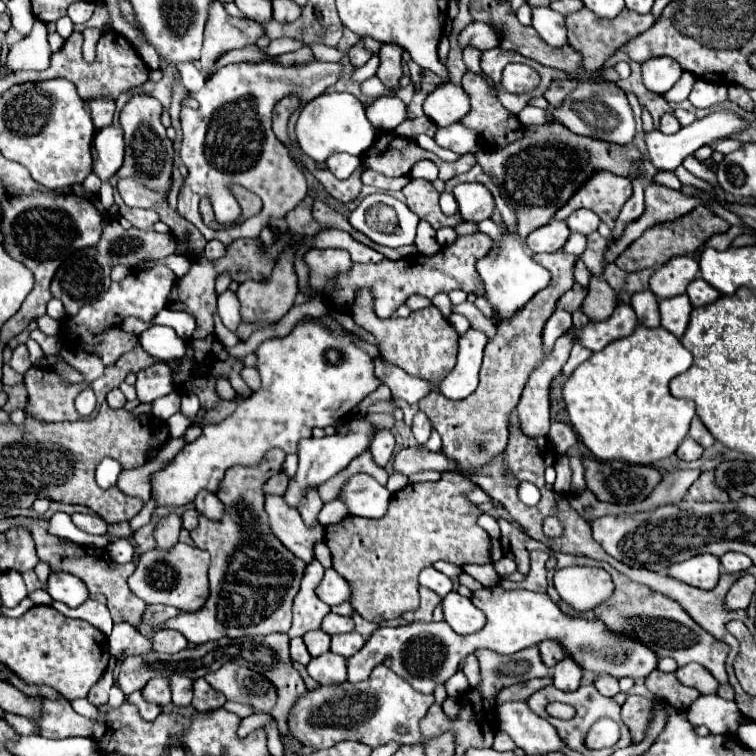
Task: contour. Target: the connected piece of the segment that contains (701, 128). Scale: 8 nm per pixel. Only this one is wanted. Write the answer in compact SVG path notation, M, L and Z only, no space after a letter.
M716 111L706 115L704 119L696 119L694 123L682 127L678 133L674 135L664 135L660 131L650 131L646 133L646 145L648 145L648 161L658 169L658 171L674 171L676 167L682 165L682 161L692 155L696 149L700 149L702 145L710 145L716 139L728 139L736 133L742 133L748 127L748 121L744 121L740 115L730 113L730 111Z

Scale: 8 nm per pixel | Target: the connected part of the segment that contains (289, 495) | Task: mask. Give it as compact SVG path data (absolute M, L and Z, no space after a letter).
M358 417L358 419L352 419L352 421L350 421L348 433L344 433L344 435L338 433L338 435L322 437L322 439L314 439L314 437L302 439L302 441L300 441L300 449L298 449L300 465L298 465L296 477L290 479L288 491L286 491L286 495L284 495L286 503L290 503L292 507L296 507L298 501L300 501L300 497L304 495L304 491L306 491L308 487L318 487L320 483L328 481L328 479L334 477L336 473L344 471L354 457L358 457L360 453L364 453L364 451L370 447L370 443L372 443L372 439L374 439L374 435L376 435L378 429L380 429L380 427L374 427L366 417Z

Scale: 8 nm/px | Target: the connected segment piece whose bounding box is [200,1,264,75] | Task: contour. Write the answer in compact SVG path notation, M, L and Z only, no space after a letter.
M214 1L208 9L208 21L204 27L204 43L200 57L204 75L214 73L214 63L222 53L252 45L260 35L264 35L260 23L230 17L224 5L220 1Z

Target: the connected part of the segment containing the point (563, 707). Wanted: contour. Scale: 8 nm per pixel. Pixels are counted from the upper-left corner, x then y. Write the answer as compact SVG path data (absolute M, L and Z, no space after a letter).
M554 702L547 705L546 710L552 717L569 720L575 715L575 709L568 704Z

